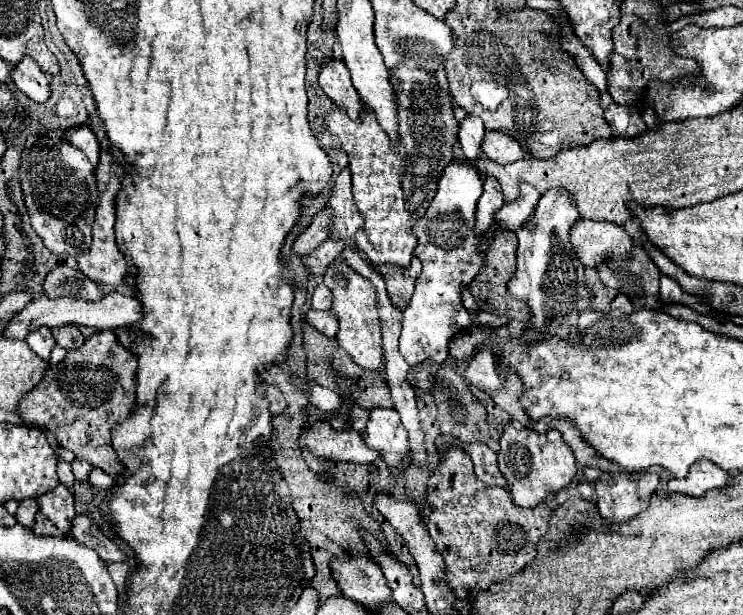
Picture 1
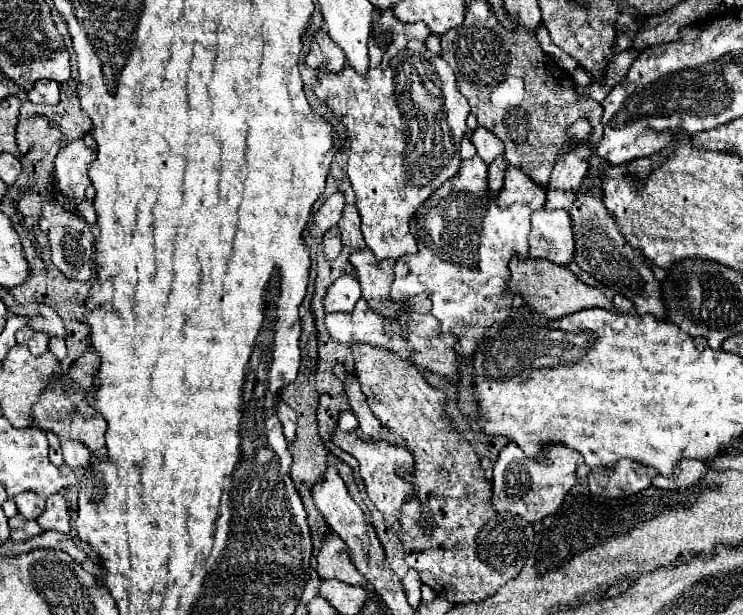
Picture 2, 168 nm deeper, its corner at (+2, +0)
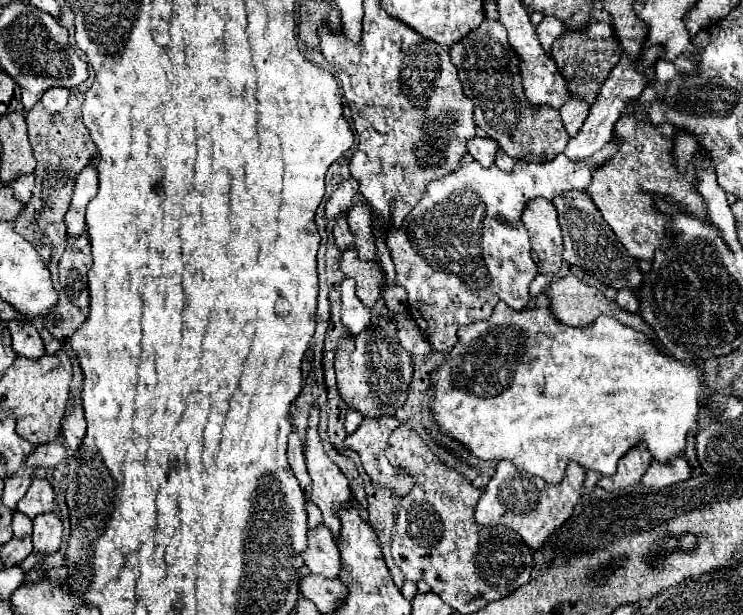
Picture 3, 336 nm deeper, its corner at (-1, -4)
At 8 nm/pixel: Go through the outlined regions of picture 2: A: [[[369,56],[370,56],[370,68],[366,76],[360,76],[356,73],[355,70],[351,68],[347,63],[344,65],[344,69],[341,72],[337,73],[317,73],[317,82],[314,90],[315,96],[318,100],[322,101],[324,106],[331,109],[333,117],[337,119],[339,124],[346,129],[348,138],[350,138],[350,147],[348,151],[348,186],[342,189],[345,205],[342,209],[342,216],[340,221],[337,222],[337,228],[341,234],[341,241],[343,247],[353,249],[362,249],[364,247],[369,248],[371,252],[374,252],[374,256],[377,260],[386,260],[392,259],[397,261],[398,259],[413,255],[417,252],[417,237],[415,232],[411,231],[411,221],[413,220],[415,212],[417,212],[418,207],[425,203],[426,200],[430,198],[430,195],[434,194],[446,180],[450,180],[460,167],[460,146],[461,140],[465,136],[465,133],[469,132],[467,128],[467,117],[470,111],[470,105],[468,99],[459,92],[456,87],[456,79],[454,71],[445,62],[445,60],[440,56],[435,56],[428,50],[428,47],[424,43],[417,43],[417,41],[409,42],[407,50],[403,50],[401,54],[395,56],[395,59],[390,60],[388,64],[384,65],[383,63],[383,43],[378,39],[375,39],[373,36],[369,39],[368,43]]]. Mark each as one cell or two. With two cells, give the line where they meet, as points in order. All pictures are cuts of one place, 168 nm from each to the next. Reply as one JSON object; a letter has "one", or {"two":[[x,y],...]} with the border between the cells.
{"A":{"two":[[348,186],[352,188],[355,198],[354,204],[360,219],[360,230],[366,246]]}}

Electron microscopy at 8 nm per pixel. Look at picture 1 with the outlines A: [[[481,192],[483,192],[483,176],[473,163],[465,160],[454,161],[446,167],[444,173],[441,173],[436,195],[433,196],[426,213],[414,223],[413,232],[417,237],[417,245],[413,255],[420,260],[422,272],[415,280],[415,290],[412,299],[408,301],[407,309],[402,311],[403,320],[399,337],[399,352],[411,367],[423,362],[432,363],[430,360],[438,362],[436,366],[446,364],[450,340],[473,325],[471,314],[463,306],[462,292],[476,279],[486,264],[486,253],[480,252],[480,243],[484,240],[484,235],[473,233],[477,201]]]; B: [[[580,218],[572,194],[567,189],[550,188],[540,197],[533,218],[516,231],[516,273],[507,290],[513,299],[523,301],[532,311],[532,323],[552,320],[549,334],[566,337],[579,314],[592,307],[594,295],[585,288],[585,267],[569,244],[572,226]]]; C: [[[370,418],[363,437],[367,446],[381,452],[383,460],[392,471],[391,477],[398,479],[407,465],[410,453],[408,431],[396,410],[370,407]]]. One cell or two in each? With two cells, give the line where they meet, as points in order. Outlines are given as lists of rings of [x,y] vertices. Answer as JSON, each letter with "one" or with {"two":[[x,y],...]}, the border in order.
{"A":"one","B":"one","C":"one"}

